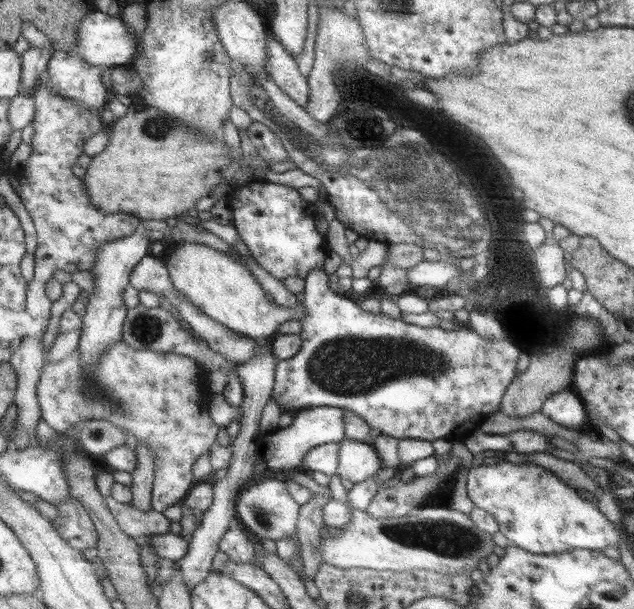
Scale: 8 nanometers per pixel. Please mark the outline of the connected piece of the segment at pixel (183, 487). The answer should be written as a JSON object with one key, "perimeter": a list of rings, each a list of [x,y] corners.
{"perimeter":[[[122,338],[98,355],[96,367],[90,371],[82,369],[78,348],[61,360],[46,360],[36,387],[41,418],[55,432],[62,434],[81,421],[100,420],[127,433],[130,444],[141,443],[151,449],[154,459],[150,504],[158,512],[180,504],[194,486],[191,471],[196,458],[217,446],[219,427],[206,412],[211,393],[207,373],[194,359],[133,349]]]}

